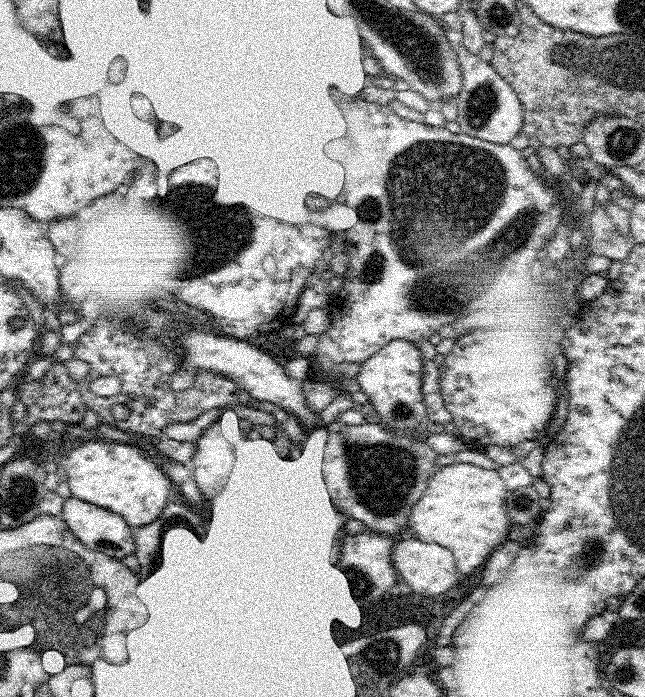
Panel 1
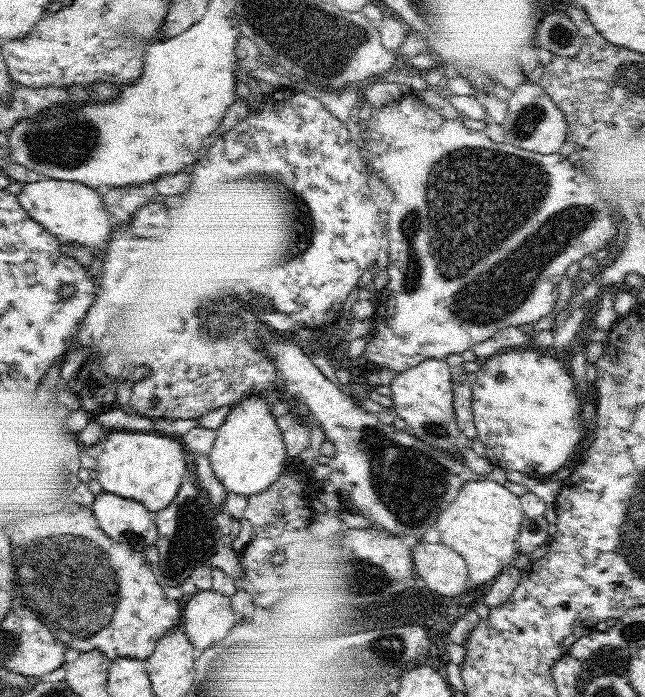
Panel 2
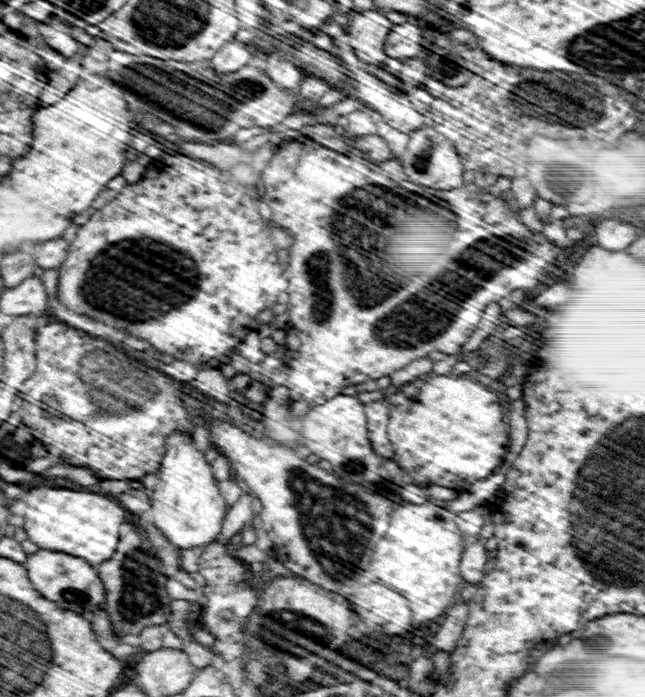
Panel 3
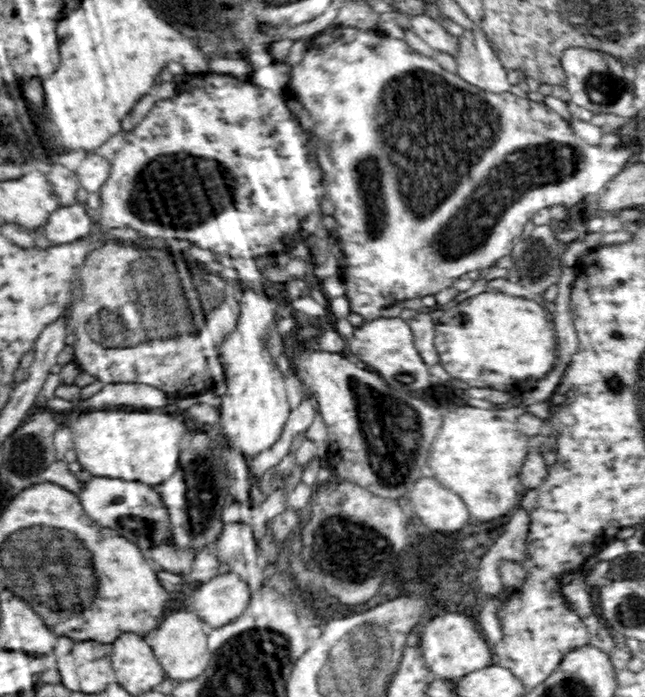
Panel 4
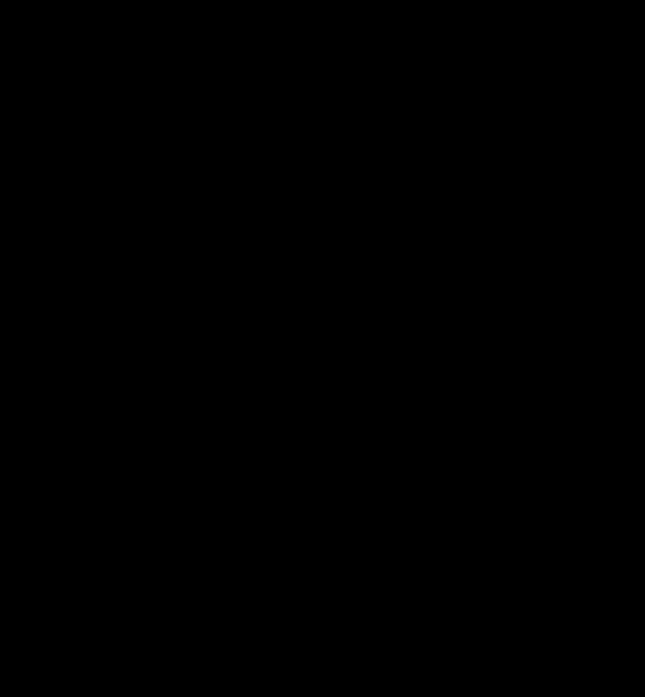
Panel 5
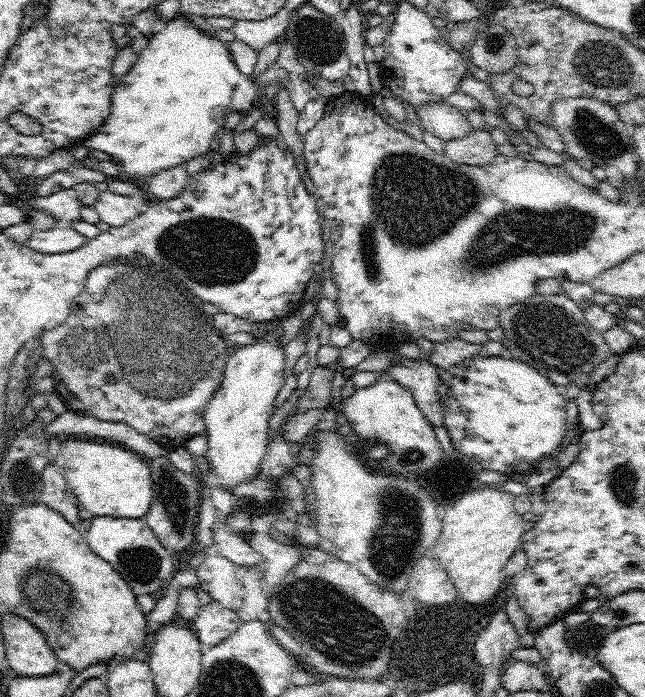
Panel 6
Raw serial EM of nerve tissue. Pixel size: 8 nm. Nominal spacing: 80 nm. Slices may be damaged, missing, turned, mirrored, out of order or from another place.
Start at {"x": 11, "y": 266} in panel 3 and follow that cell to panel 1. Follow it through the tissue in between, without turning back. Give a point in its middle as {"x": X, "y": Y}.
{"x": 64, "y": 235}

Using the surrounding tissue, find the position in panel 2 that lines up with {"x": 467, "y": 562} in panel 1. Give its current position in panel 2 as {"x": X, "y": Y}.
{"x": 479, "y": 573}

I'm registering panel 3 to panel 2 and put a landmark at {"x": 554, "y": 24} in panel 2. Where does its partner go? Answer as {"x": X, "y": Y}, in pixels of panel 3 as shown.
{"x": 441, "y": 54}

